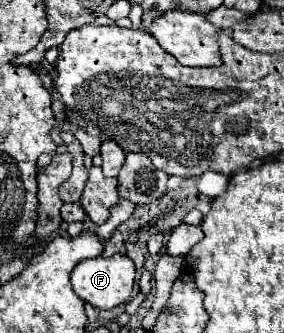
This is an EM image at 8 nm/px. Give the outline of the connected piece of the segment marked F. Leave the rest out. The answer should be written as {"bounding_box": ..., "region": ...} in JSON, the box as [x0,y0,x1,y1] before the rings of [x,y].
{"bounding_box":[71,255,135,309],"region":[[[113,255],[113,257],[95,257],[81,261],[73,273],[71,283],[75,293],[95,309],[113,309],[117,305],[125,305],[131,297],[135,281],[135,265],[127,255]]]}

